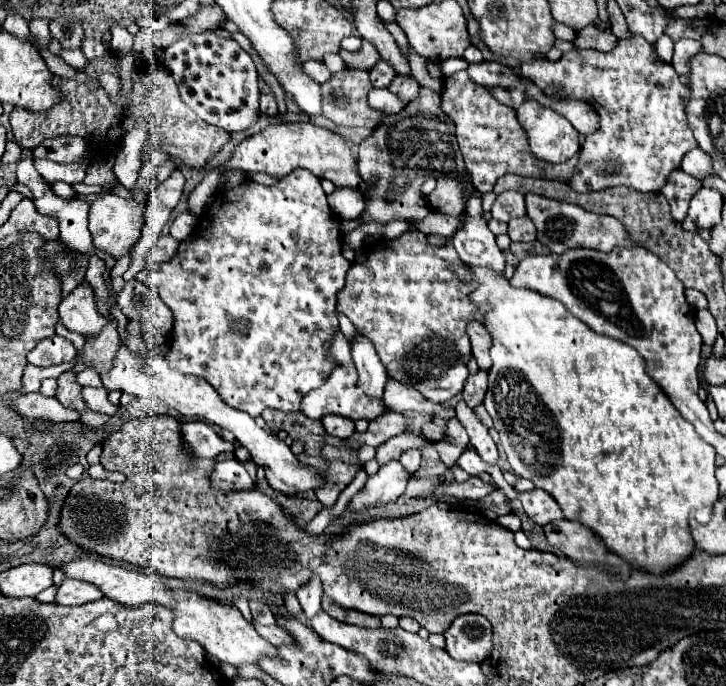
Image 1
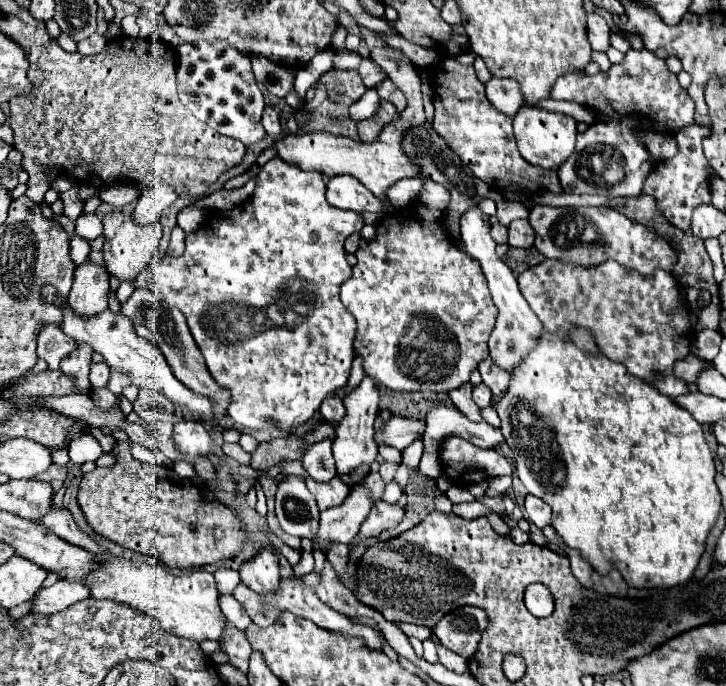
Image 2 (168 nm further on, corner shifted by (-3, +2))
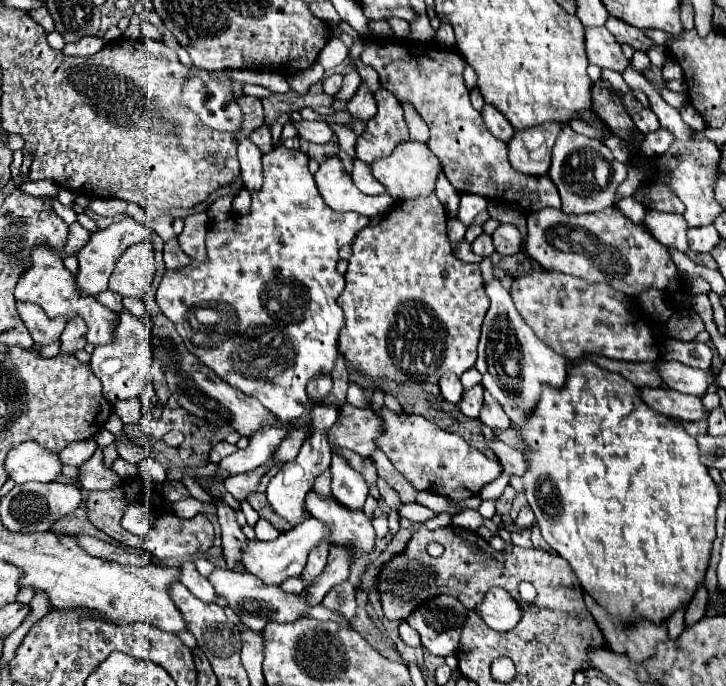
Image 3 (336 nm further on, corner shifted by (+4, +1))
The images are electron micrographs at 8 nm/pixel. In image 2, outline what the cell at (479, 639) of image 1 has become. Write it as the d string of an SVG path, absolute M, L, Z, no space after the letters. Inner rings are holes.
M463 606L445 614L445 618L441 618L433 628L433 634L443 642L443 646L469 660L477 652L487 624L489 618L481 608Z

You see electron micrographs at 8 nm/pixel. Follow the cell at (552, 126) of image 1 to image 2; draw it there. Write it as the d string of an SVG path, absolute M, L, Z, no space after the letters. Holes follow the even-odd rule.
M523 106L513 118L513 128L515 128L515 138L517 138L517 146L519 146L521 156L533 166L557 170L575 150L577 122L573 118L567 118L565 114Z

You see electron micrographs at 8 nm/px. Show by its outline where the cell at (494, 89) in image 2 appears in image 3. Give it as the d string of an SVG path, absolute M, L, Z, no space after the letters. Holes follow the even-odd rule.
M484 105L482 117L484 117L484 121L486 121L490 133L492 133L496 139L500 139L500 141L504 141L504 143L508 143L508 141L512 139L514 127L510 127L510 123L506 123L506 117L500 115L498 109L494 109L494 107L490 107L490 105Z

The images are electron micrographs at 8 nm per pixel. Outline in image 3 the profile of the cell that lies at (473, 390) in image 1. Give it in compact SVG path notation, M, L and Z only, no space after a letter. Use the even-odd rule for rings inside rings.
M474 385L472 389L464 391L462 393L462 399L460 399L460 409L466 417L478 417L480 409L482 409L482 397L484 397L484 389L482 385Z

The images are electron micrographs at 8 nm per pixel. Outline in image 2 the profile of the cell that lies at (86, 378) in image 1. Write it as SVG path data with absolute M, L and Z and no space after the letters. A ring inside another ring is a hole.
M105 362L91 364L91 384L93 384L93 388L105 386L107 378L109 378L109 368L105 366Z

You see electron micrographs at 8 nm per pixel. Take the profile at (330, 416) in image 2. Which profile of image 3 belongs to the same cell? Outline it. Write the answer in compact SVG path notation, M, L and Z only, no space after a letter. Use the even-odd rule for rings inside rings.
M318 375L314 381L308 383L308 395L316 403L324 401L328 397L330 389L332 389L332 377L330 375Z

